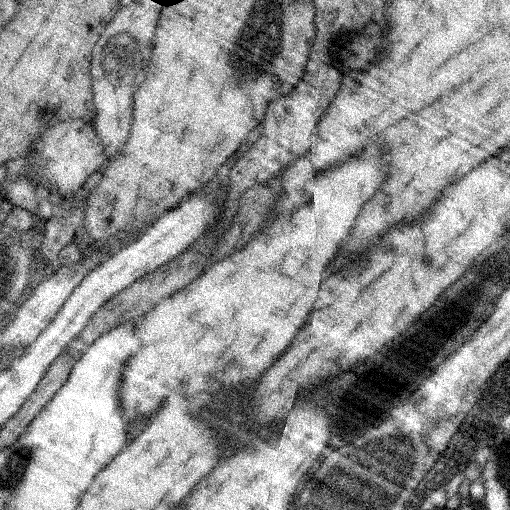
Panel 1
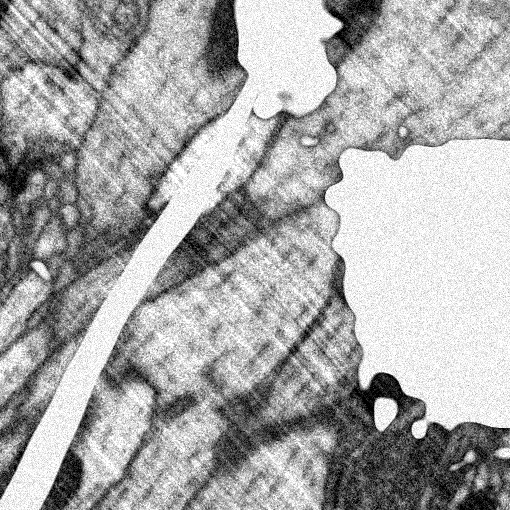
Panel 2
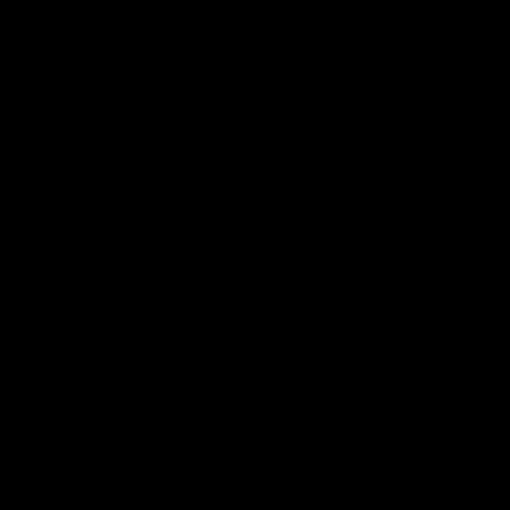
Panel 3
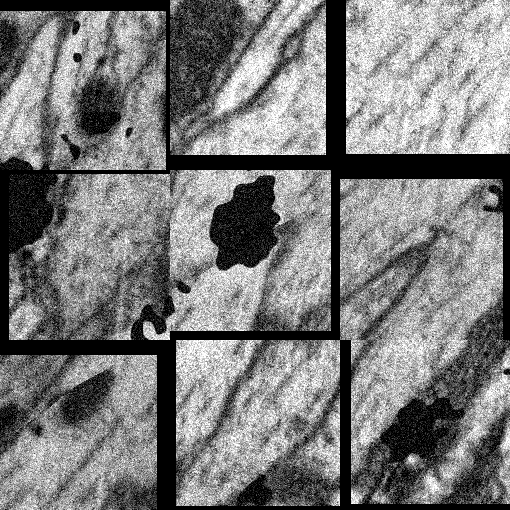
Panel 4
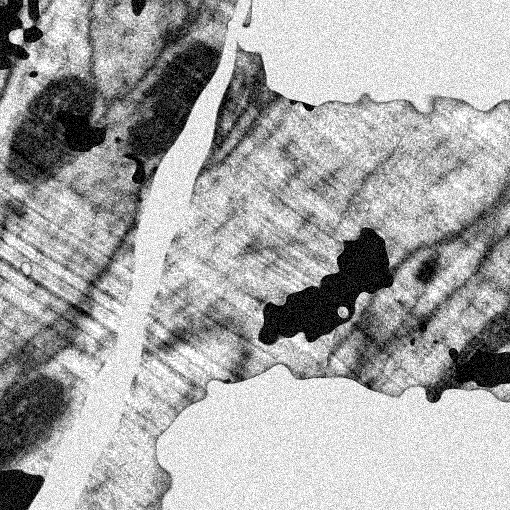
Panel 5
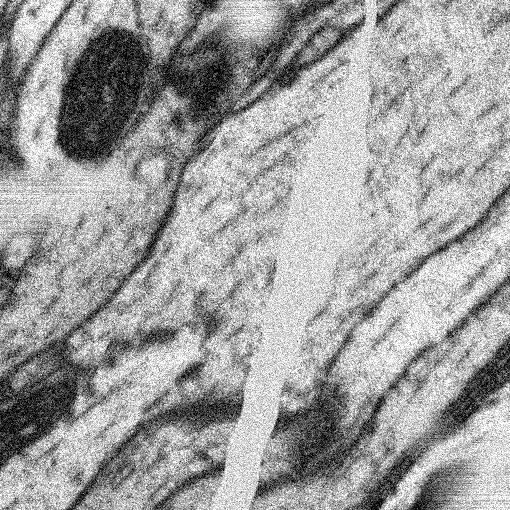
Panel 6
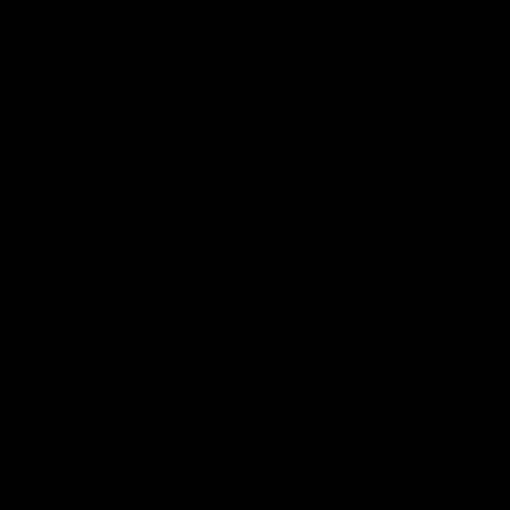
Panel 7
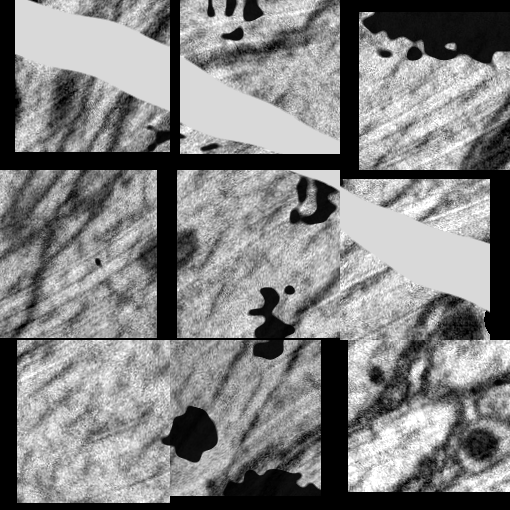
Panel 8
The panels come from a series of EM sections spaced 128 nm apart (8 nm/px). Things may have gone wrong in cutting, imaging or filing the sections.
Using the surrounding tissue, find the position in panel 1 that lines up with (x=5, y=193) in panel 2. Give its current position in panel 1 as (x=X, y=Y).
(x=1, y=230)

